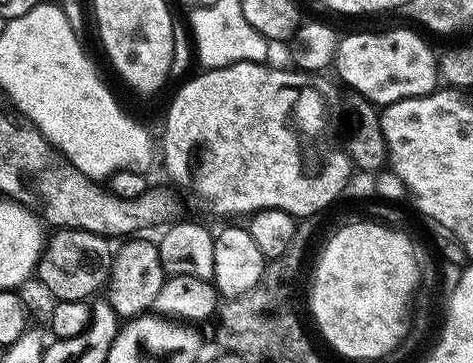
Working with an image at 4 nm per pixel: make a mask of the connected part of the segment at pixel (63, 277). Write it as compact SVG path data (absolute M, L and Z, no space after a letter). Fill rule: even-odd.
M55 229L49 235L44 246L44 253L38 262L36 278L42 281L42 286L51 294L51 299L63 302L64 300L80 300L81 302L93 299L94 293L105 287L110 277L110 265L114 262L112 246L107 239L98 234L83 230Z

